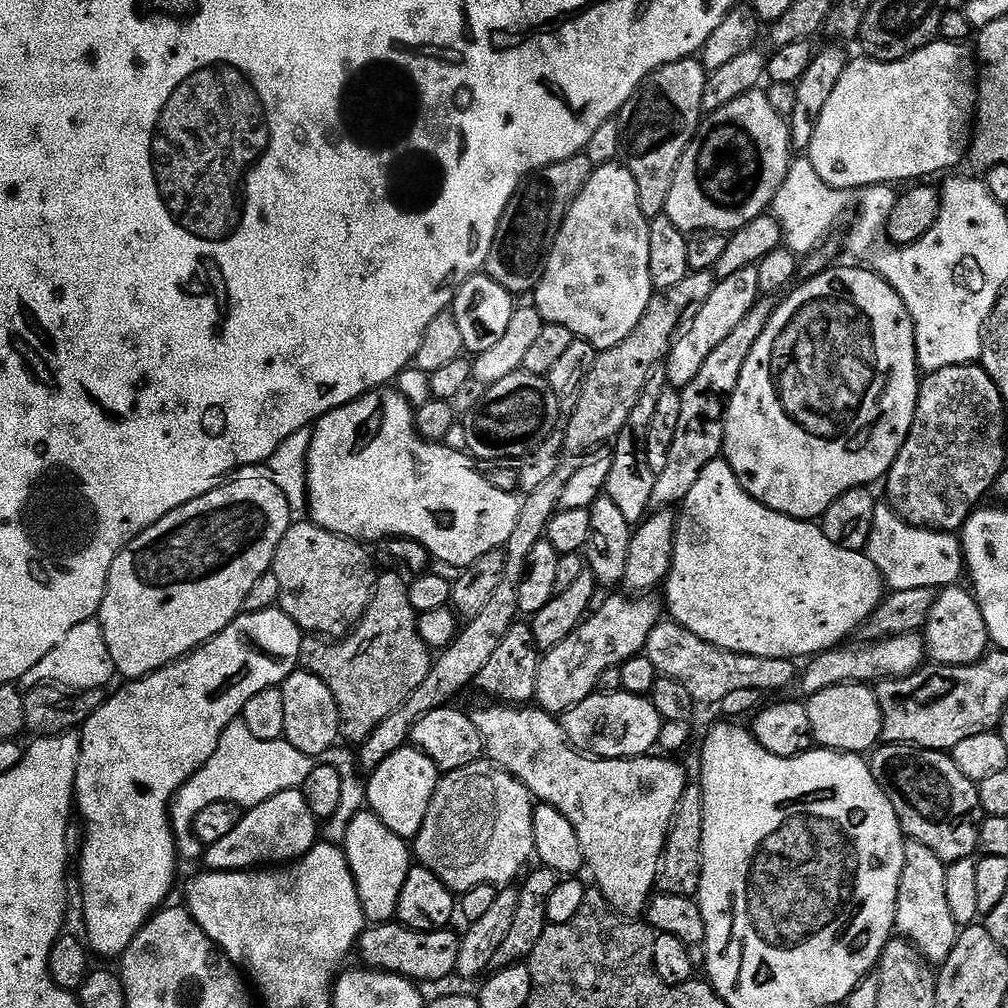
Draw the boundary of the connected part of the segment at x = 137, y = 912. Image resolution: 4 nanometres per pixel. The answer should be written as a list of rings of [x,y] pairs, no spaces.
[[[279,607],[244,612],[181,660],[143,680],[125,683],[121,692],[113,696],[111,693],[82,725],[74,804],[78,816],[84,819],[84,845],[80,848],[83,935],[95,955],[97,952],[100,956],[123,957],[132,939],[171,894],[176,880],[178,841],[170,819],[170,805],[176,793],[218,750],[226,726],[241,719],[246,702],[266,688],[283,685],[285,678],[297,671],[303,641],[301,628]]]

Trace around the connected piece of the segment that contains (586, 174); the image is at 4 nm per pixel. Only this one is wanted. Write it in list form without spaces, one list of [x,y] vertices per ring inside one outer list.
[[[575,154],[539,169],[521,180],[516,187],[516,193],[510,198],[498,222],[486,265],[487,275],[498,281],[508,293],[528,294],[533,291],[534,281],[545,262],[549,245],[555,239],[568,208],[584,189],[584,183],[592,177],[593,171],[591,155]]]

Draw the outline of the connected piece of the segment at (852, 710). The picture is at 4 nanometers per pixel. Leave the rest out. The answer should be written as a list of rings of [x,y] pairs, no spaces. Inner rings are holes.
[[[832,684],[826,690],[807,697],[806,707],[812,727],[812,739],[819,747],[830,748],[833,752],[868,754],[881,743],[882,710],[878,706],[875,691],[868,684]]]

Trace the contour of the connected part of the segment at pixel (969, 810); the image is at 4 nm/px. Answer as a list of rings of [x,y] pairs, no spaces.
[[[881,743],[871,753],[868,769],[874,774],[874,782],[878,782],[878,786],[886,794],[890,806],[894,806],[894,814],[909,841],[929,848],[946,866],[969,859],[977,851],[982,819],[978,787],[958,770],[951,755],[930,752],[926,748],[914,748],[910,744]]]

